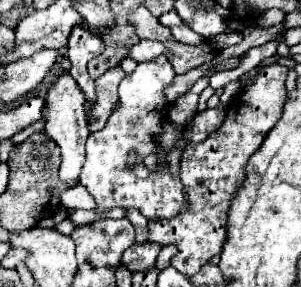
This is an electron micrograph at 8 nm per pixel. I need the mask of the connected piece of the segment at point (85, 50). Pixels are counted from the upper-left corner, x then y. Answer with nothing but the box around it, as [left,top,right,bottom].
[68,27,104,101]

